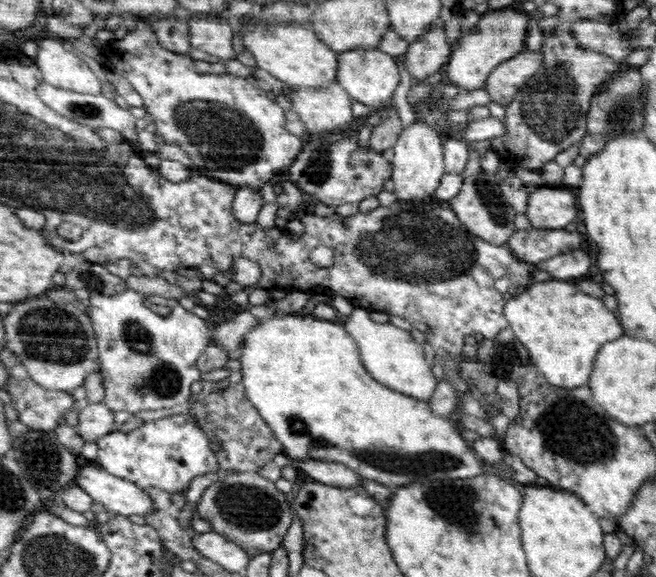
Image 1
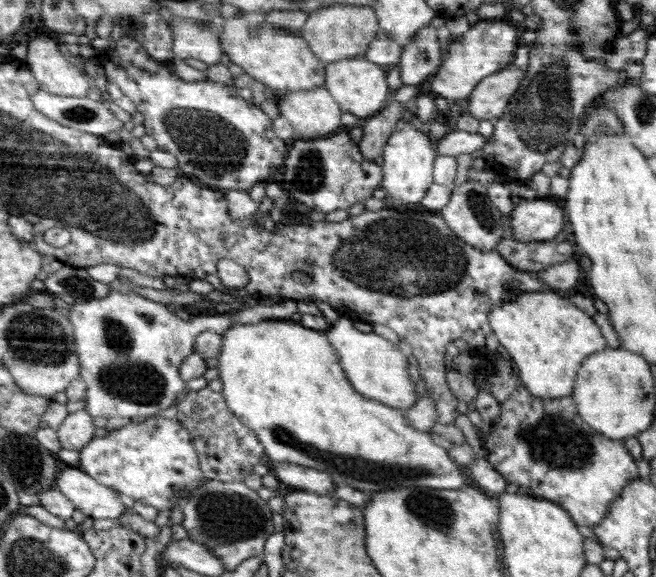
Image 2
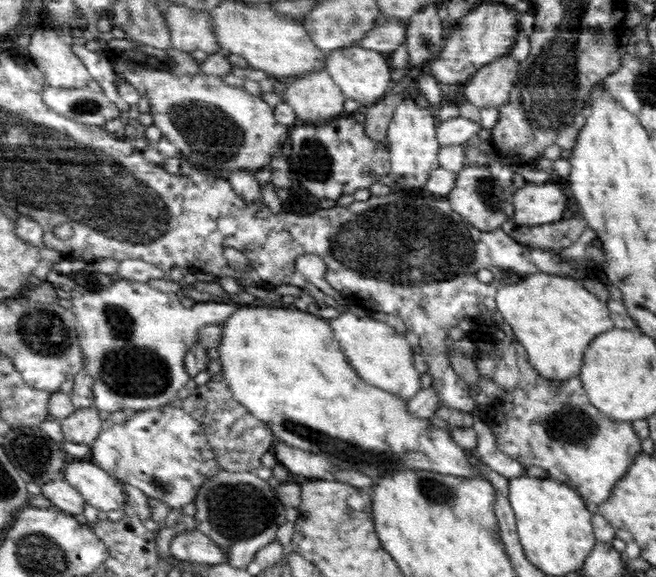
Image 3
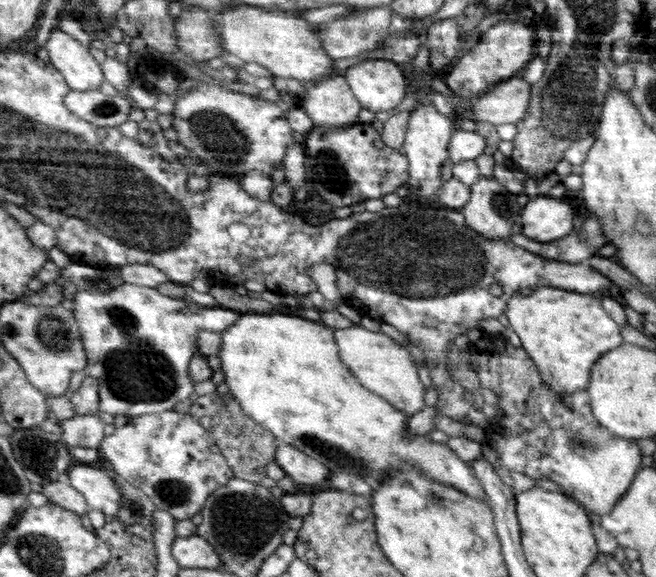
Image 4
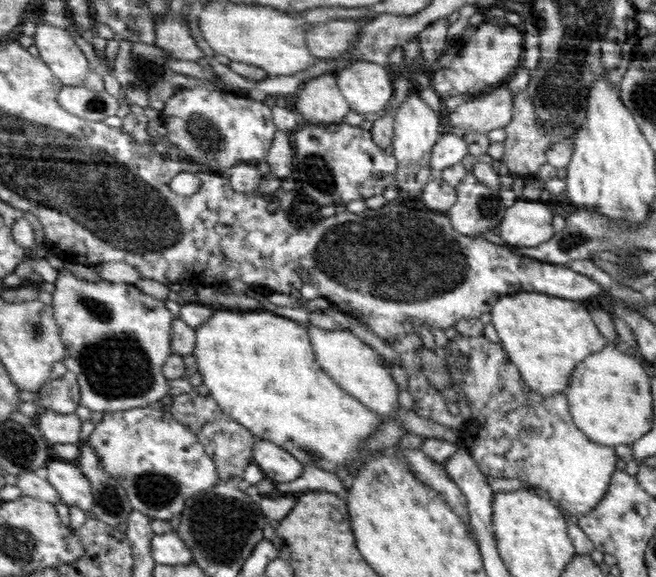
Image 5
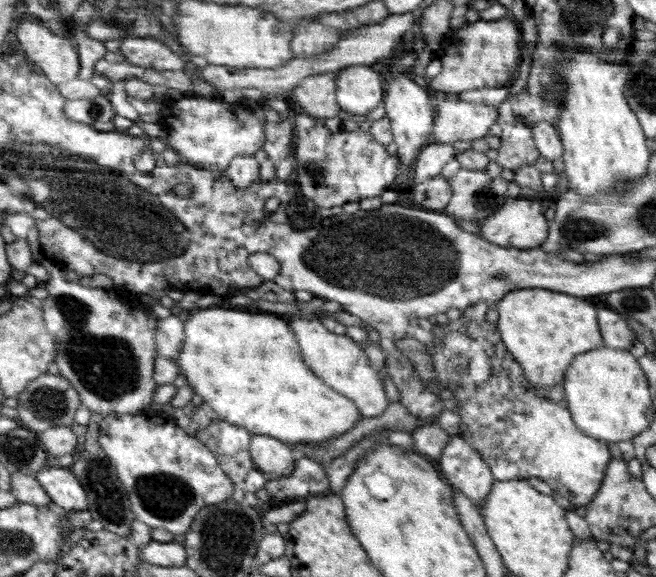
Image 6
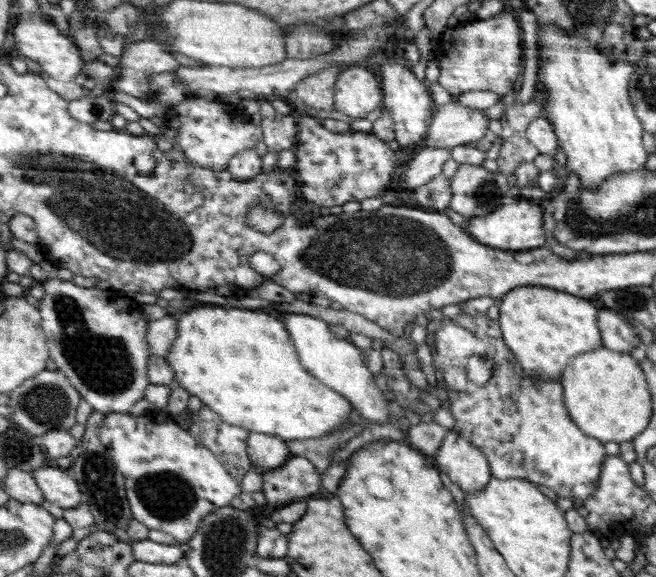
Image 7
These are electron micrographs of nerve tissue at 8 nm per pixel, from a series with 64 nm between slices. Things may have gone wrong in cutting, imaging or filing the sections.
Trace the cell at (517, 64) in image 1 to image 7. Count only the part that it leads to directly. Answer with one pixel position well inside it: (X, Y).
(454, 125)

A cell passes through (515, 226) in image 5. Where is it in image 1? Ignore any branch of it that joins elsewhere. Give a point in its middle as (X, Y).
(552, 208)

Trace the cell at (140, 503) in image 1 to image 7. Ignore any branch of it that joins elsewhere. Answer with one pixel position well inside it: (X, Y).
(61, 488)

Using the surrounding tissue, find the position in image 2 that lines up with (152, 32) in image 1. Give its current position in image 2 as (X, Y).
(142, 38)

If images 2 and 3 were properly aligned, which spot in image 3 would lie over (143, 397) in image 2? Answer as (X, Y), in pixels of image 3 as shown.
(152, 389)

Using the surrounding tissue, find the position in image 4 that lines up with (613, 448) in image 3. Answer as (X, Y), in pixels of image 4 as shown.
(619, 465)

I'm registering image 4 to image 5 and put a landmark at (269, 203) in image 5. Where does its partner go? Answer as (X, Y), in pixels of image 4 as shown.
(284, 203)

